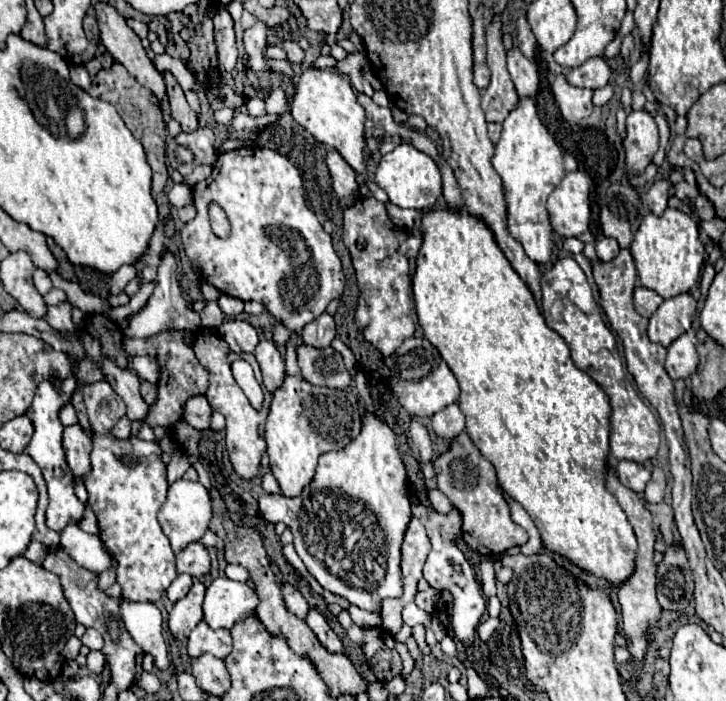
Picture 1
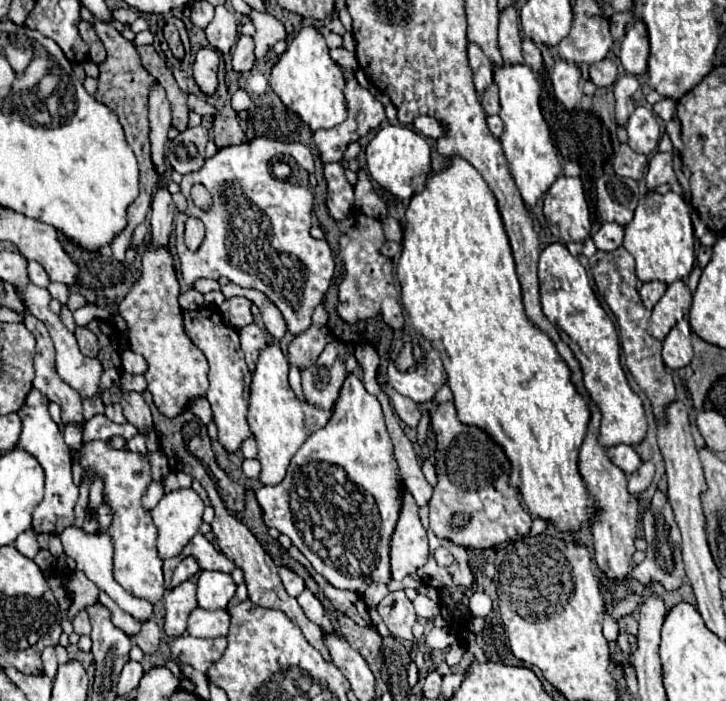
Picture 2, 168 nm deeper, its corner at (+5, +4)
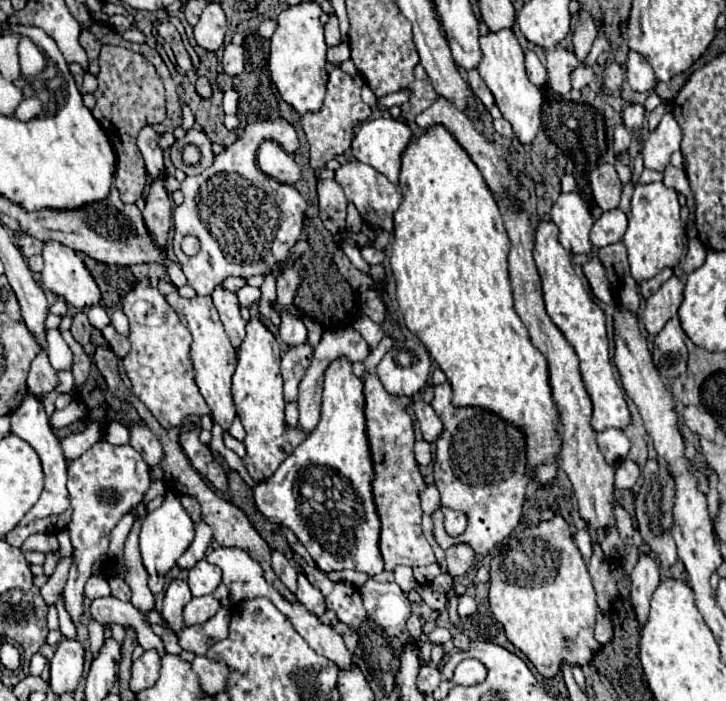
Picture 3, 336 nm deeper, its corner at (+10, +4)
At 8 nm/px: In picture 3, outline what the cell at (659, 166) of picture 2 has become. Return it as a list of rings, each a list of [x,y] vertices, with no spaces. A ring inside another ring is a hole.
[[[666,113],[656,131],[652,131],[648,141],[644,143],[644,167],[662,171],[670,163],[670,155],[680,149],[680,141],[682,129],[678,127],[672,113]]]

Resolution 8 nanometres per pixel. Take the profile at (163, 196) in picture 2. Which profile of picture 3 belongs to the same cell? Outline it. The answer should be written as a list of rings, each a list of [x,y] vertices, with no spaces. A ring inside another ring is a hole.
[[[146,125],[140,135],[138,135],[138,149],[144,157],[146,163],[146,171],[150,175],[150,179],[156,179],[158,173],[164,169],[164,161],[162,161],[162,149],[158,147],[158,133]]]

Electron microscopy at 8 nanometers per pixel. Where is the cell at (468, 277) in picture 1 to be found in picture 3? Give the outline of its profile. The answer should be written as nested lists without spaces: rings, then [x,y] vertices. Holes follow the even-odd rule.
[[[430,125],[420,137],[412,139],[402,153],[400,187],[404,201],[394,213],[394,243],[390,265],[396,279],[396,299],[406,327],[426,345],[438,367],[446,373],[456,407],[484,407],[520,427],[526,435],[528,465],[540,485],[556,477],[554,459],[560,453],[558,411],[548,383],[544,355],[530,343],[528,331],[514,311],[512,285],[508,277],[510,239],[504,229],[502,213],[488,189],[480,169],[464,147],[444,125]]]

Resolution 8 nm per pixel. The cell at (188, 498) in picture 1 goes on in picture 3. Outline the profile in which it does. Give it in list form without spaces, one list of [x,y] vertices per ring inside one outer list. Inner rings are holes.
[[[168,491],[158,509],[154,509],[144,521],[140,529],[140,555],[146,571],[150,575],[166,575],[178,561],[178,557],[188,549],[194,537],[194,523],[184,511],[176,493]]]

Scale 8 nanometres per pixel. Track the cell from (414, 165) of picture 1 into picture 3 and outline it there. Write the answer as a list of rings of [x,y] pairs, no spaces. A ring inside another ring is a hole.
[[[392,117],[368,119],[352,139],[352,153],[358,161],[372,165],[376,171],[396,183],[400,175],[400,157],[412,139],[406,123]]]

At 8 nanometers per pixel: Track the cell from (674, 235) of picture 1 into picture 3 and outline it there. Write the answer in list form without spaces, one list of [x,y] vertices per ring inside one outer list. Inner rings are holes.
[[[664,183],[636,185],[632,195],[630,221],[624,235],[632,277],[638,283],[642,283],[666,267],[676,267],[684,253],[682,233],[684,233],[684,227],[680,219],[680,203],[678,203],[676,189],[670,189]]]

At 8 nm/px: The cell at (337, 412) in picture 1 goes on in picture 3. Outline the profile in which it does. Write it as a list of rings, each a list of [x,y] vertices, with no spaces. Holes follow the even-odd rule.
[[[252,317],[246,323],[246,337],[240,343],[240,349],[236,351],[238,365],[232,377],[232,397],[236,411],[242,419],[242,425],[246,429],[244,447],[246,457],[242,459],[248,475],[260,483],[280,467],[280,461],[304,441],[306,433],[298,427],[290,429],[284,423],[284,399],[282,399],[282,375],[280,372],[281,347],[278,339],[264,327],[264,323],[256,317]]]

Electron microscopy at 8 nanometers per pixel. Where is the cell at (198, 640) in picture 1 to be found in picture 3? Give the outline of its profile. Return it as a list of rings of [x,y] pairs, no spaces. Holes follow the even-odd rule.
[[[208,595],[208,597],[192,597],[186,607],[184,607],[184,621],[186,625],[198,625],[208,621],[210,617],[216,615],[220,603]]]

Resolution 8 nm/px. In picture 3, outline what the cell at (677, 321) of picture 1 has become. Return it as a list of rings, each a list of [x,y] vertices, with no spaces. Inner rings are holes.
[[[672,275],[666,281],[666,285],[662,285],[654,295],[646,299],[644,325],[650,339],[660,333],[660,329],[666,325],[668,319],[677,315],[682,303],[682,293],[684,293],[684,285],[676,275]]]

